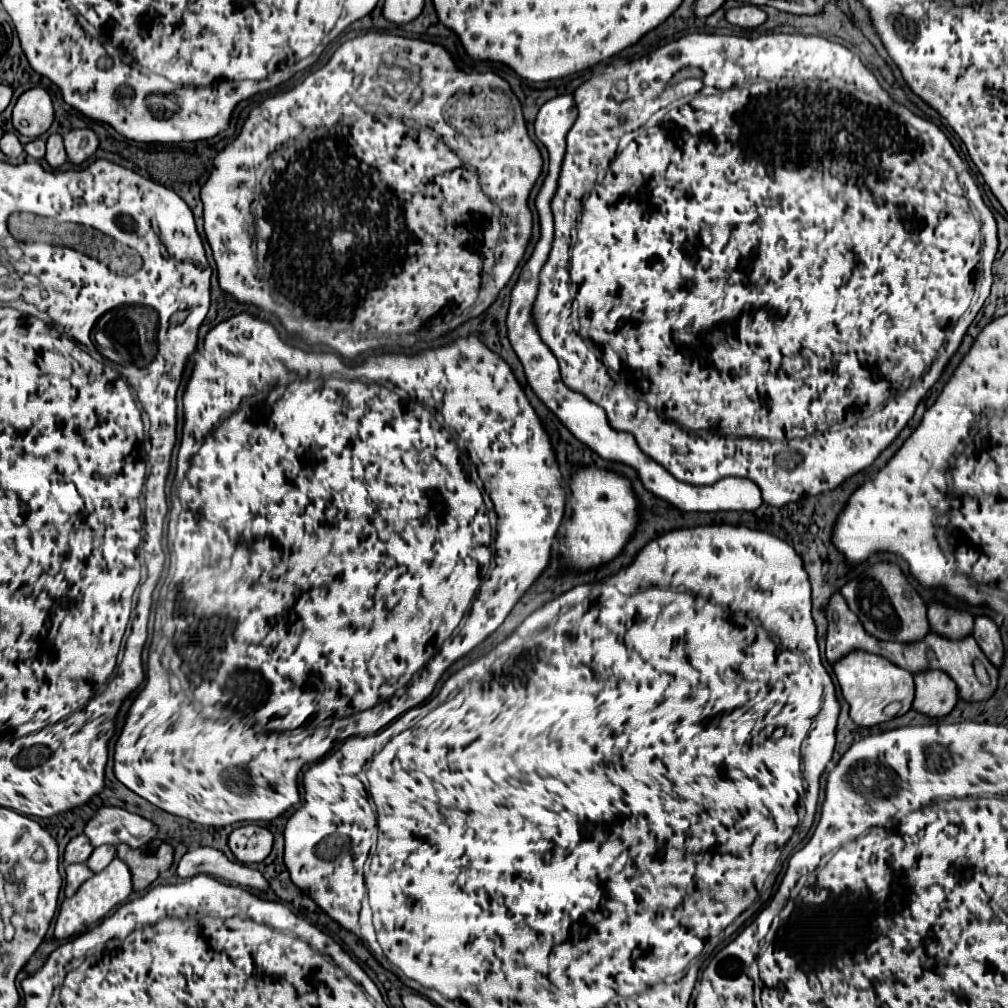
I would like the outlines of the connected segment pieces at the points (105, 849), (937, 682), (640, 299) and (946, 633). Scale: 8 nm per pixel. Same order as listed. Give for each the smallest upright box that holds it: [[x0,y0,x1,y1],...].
[[86,844,116,872],[914,672,958,718],[532,34,998,506],[928,602,974,640]]

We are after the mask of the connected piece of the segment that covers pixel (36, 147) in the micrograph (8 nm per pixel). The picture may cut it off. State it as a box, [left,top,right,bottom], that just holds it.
[24,138,44,160]

